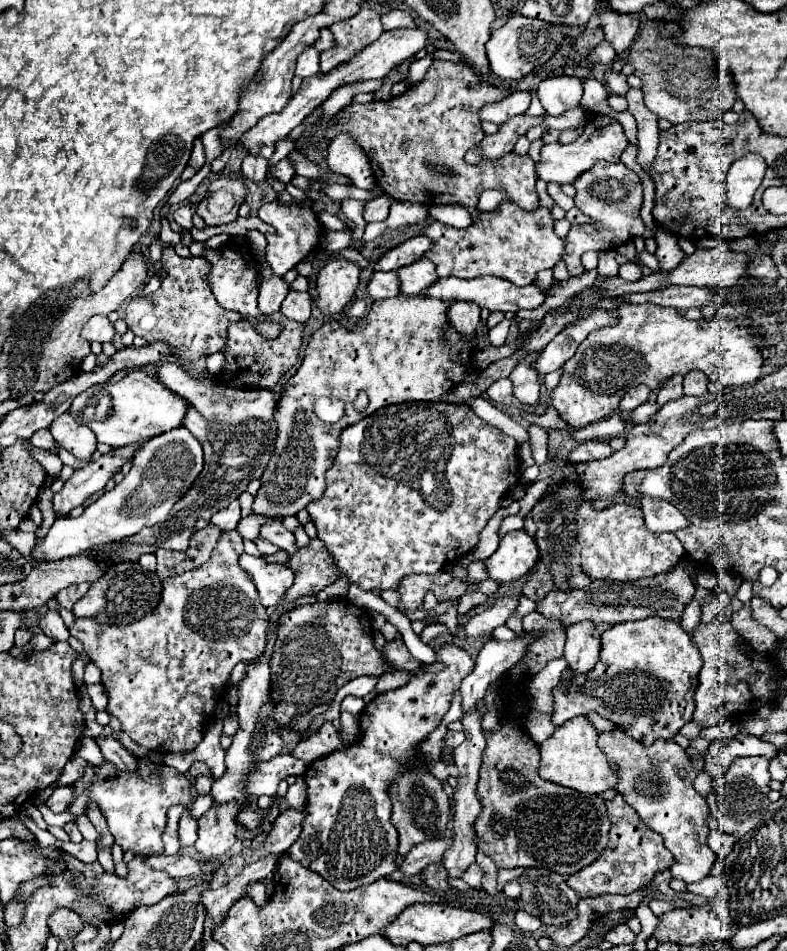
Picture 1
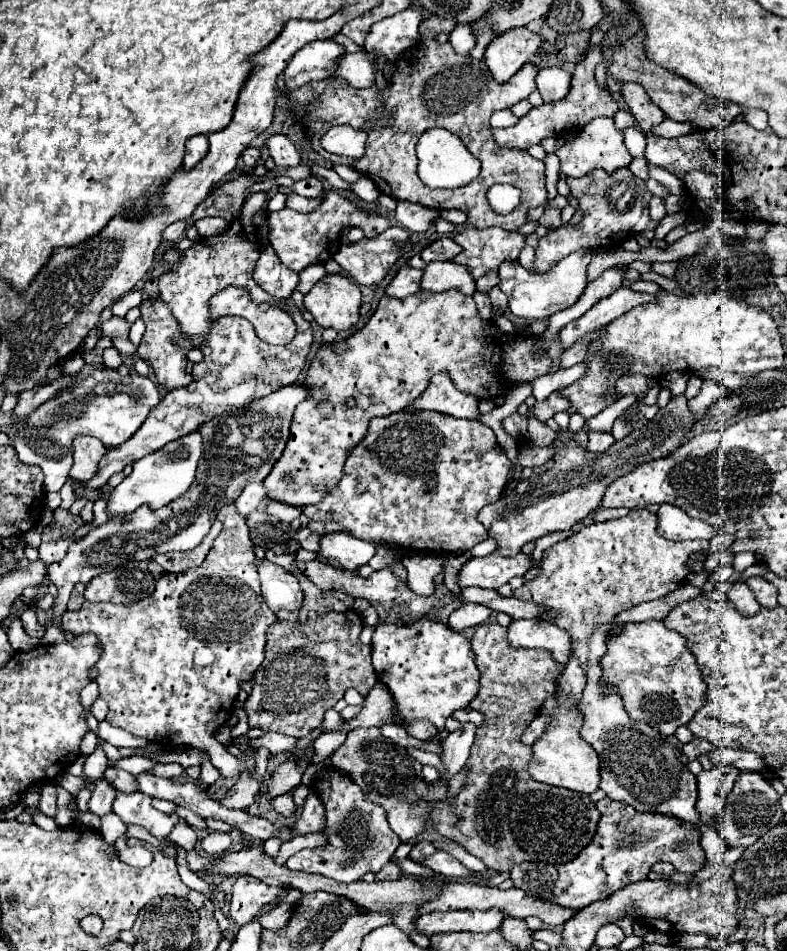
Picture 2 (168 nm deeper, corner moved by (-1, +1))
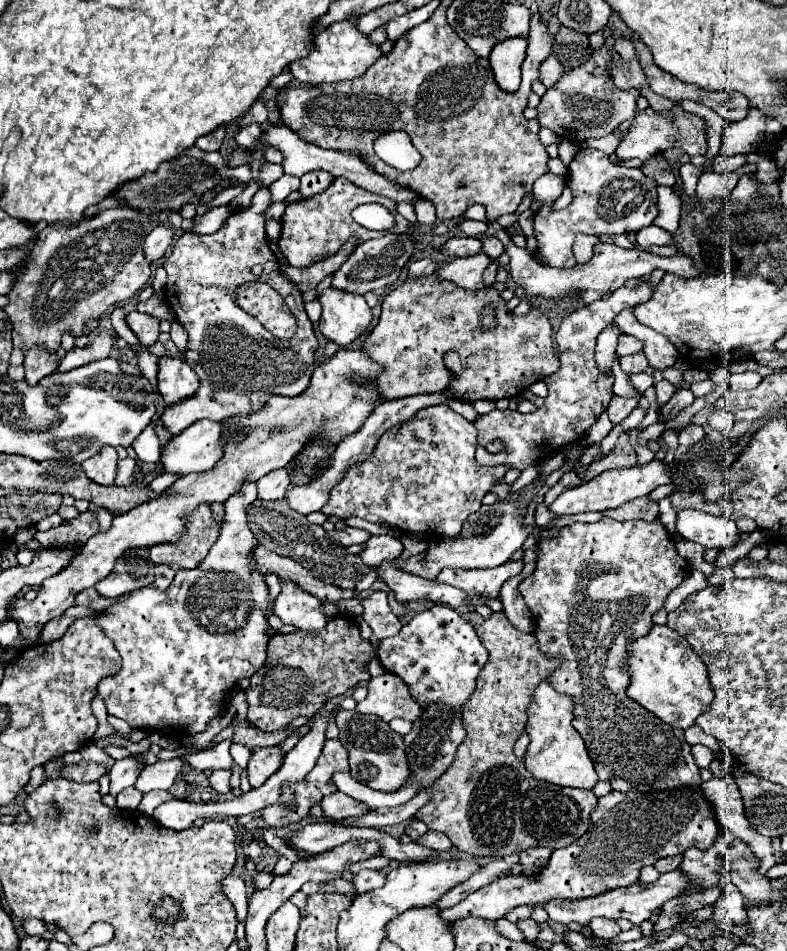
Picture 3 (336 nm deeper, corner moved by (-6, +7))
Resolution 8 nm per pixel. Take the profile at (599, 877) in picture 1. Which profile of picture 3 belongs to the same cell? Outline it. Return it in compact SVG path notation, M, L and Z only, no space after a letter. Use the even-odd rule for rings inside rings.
M689 788L659 792L655 796L609 792L599 798L599 804L591 814L591 822L591 830L575 844L555 850L547 868L543 868L533 880L525 876L497 878L493 884L473 892L459 904L441 910L439 916L445 922L469 916L499 920L505 918L511 908L523 904L541 904L553 898L581 900L597 896L611 888L637 882L641 868L655 864L659 858L683 854L687 848L707 850L721 832L719 820L715 820L715 814L703 794ZM533 882L539 886L533 886Z

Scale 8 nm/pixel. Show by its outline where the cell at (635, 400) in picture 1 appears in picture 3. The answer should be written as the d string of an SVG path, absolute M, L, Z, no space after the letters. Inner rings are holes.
M643 352L633 354L633 356L621 356L619 364L621 364L621 370L625 374L639 374L639 372L645 372L649 368L647 356Z

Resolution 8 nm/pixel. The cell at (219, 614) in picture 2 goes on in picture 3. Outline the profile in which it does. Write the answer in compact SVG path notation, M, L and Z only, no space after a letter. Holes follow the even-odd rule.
M247 482L243 484L243 488L229 496L229 500L225 500L225 516L223 516L223 524L221 524L221 534L215 542L215 546L211 548L209 556L203 560L203 564L199 564L197 568L193 570L179 570L171 582L171 586L161 592L157 590L155 586L147 586L147 588L141 588L141 590L135 590L131 594L123 594L119 598L119 602L115 602L111 608L95 614L95 622L103 628L103 632L113 640L117 652L121 654L123 662L121 662L121 670L113 676L107 676L99 682L97 686L97 694L105 700L105 706L107 706L107 712L129 722L133 728L141 728L141 730L157 730L161 734L169 734L169 736L193 736L193 734L199 734L199 732L205 732L209 722L221 714L223 706L227 704L229 696L233 694L235 690L235 684L241 680L241 678L251 678L265 662L267 658L267 642L269 642L269 636L267 636L267 628L269 628L269 622L267 622L267 608L269 608L269 588L265 584L265 576L255 568L255 564L251 564L251 558L253 558L253 550L259 546L259 542L255 540L253 532L249 530L247 526L247 508L249 504L253 504L257 500L257 486L255 482ZM229 544L237 544L237 570L235 572L229 572L229 564L227 564L227 554L223 554L221 550L223 548L229 548Z

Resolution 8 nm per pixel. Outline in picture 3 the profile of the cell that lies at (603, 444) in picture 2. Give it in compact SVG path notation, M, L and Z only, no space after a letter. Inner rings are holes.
M613 396L611 402L609 402L609 420L613 426L621 424L633 408L637 408L637 402L639 398L619 398L619 396Z

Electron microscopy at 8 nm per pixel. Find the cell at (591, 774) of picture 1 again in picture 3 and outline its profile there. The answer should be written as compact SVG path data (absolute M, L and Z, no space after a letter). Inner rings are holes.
M543 680L535 688L533 702L529 706L529 720L527 720L527 734L531 736L531 744L523 758L527 770L537 780L545 780L557 786L571 786L571 788L593 788L597 784L597 772L593 760L583 744L583 738L573 728L573 700L561 692L551 688L549 680Z

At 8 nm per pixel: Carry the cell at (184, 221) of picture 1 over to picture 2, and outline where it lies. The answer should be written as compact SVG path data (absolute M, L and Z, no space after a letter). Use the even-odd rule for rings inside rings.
M178 220L178 222L170 224L170 226L162 232L162 242L174 244L174 242L178 242L178 240L184 236L184 232L186 232L186 222L184 222L184 220Z

